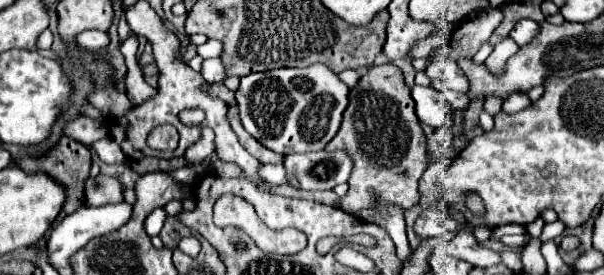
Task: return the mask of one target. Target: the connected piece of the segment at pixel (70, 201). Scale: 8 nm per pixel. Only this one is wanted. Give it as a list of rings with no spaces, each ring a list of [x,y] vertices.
[[[63,137],[59,145],[43,159],[21,159],[19,167],[23,167],[25,173],[45,173],[57,183],[65,187],[65,203],[63,203],[63,213],[75,211],[83,203],[83,179],[89,175],[93,153],[89,147],[83,143]]]

